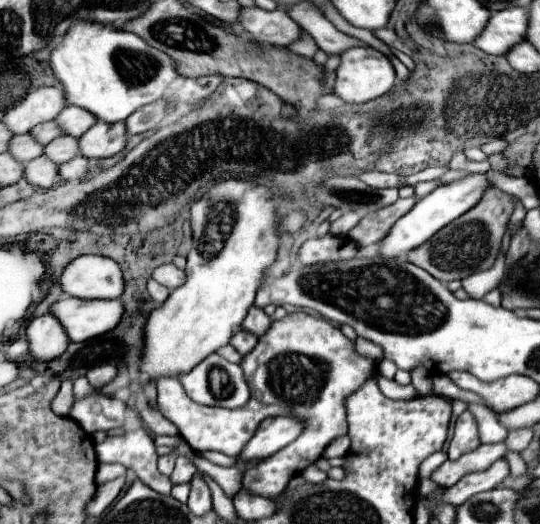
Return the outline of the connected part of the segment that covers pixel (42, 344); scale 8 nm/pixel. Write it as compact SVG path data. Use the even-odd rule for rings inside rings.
M52 315L36 317L26 327L28 353L34 361L50 361L60 357L68 347L68 335Z

